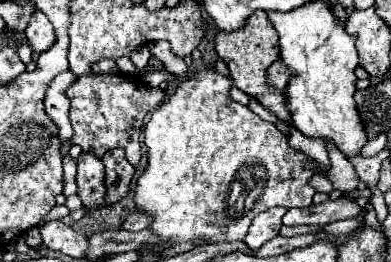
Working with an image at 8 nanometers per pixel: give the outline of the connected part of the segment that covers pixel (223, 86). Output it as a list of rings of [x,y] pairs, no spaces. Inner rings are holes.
[[[201,68],[183,80],[173,96],[163,100],[145,126],[149,160],[143,176],[137,180],[135,204],[153,216],[151,228],[169,246],[193,242],[195,238],[211,242],[243,240],[253,218],[263,210],[273,206],[309,206],[313,200],[315,190],[307,182],[315,172],[303,170],[307,156],[295,152],[277,126],[261,120],[247,106],[233,102],[229,96],[231,86],[231,78],[221,76],[215,68]]]

